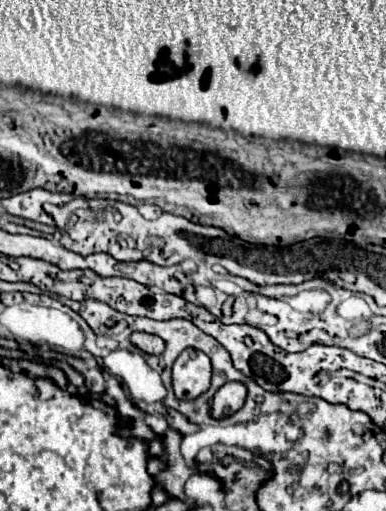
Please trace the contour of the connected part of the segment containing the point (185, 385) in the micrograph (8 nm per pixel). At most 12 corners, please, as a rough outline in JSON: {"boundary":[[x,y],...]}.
{"boundary":[[185,350],[173,364],[177,400],[207,392],[211,362]]}

